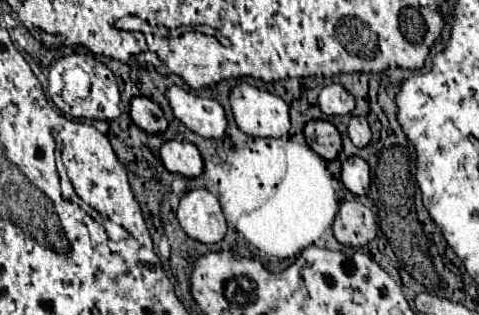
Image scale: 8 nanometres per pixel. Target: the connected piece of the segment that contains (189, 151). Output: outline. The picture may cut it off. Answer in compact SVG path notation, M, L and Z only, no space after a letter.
M165 141L159 149L161 163L171 173L181 173L183 177L197 177L203 171L203 159L199 149L187 141Z

